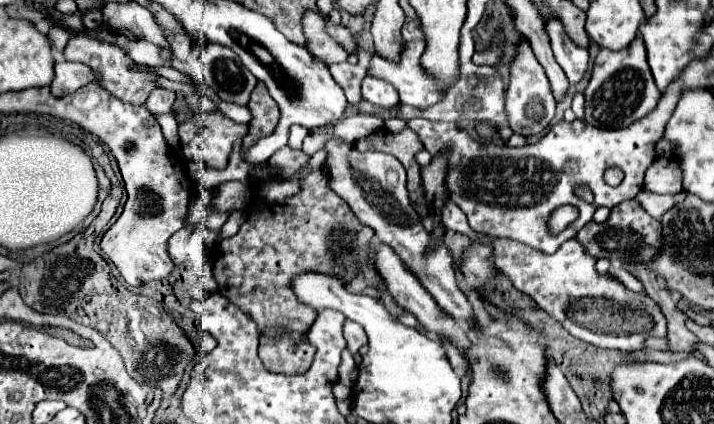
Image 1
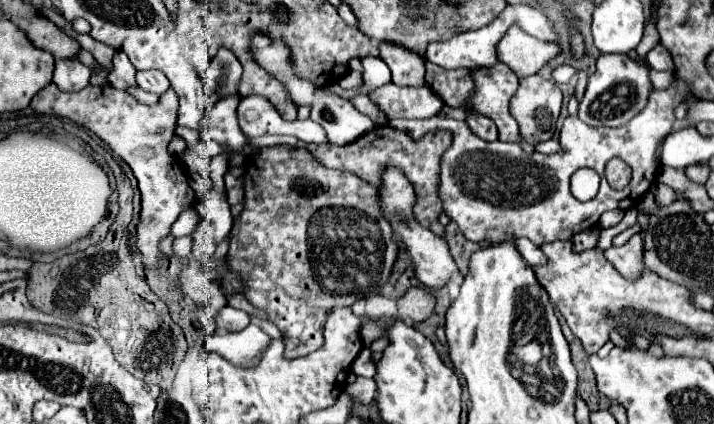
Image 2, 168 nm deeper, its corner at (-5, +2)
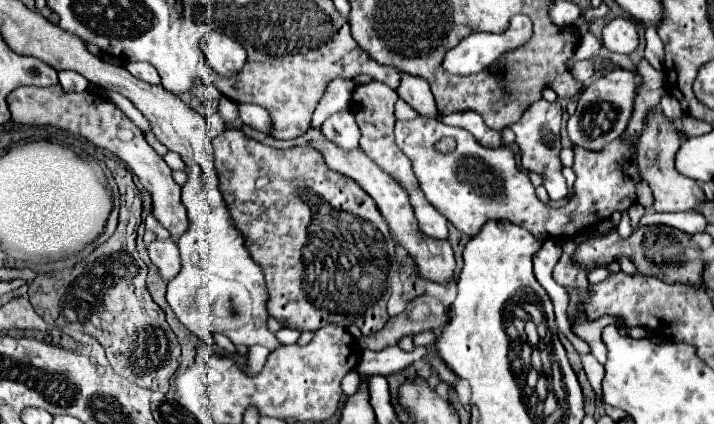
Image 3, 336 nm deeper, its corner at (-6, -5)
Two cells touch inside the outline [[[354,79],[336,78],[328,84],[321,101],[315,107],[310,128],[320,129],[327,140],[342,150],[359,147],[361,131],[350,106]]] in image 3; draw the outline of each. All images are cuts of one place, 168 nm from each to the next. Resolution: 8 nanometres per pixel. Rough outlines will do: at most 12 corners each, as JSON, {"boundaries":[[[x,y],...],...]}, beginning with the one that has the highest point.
{"boundaries":[[[354,79],[332,80],[315,107],[310,128],[350,106]],[[349,107],[338,109],[320,126],[342,150],[359,147],[362,134]]]}

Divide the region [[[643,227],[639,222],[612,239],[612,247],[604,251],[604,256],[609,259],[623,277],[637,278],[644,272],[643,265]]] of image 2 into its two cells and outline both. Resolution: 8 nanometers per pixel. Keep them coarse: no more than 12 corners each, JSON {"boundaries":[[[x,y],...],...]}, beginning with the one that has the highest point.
{"boundaries":[[[639,222],[612,239],[613,247],[625,245],[634,234],[643,231]],[[643,232],[604,256],[623,277],[637,278],[643,265]]]}

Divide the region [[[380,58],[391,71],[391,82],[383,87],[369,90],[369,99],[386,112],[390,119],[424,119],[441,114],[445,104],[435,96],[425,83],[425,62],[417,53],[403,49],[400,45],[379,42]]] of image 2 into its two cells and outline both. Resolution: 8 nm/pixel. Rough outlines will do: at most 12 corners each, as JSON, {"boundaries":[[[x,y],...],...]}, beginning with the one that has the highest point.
{"boundaries":[[[379,42],[391,82],[426,86],[424,58],[389,42]],[[389,82],[369,99],[390,119],[424,119],[445,104],[427,86]]]}

